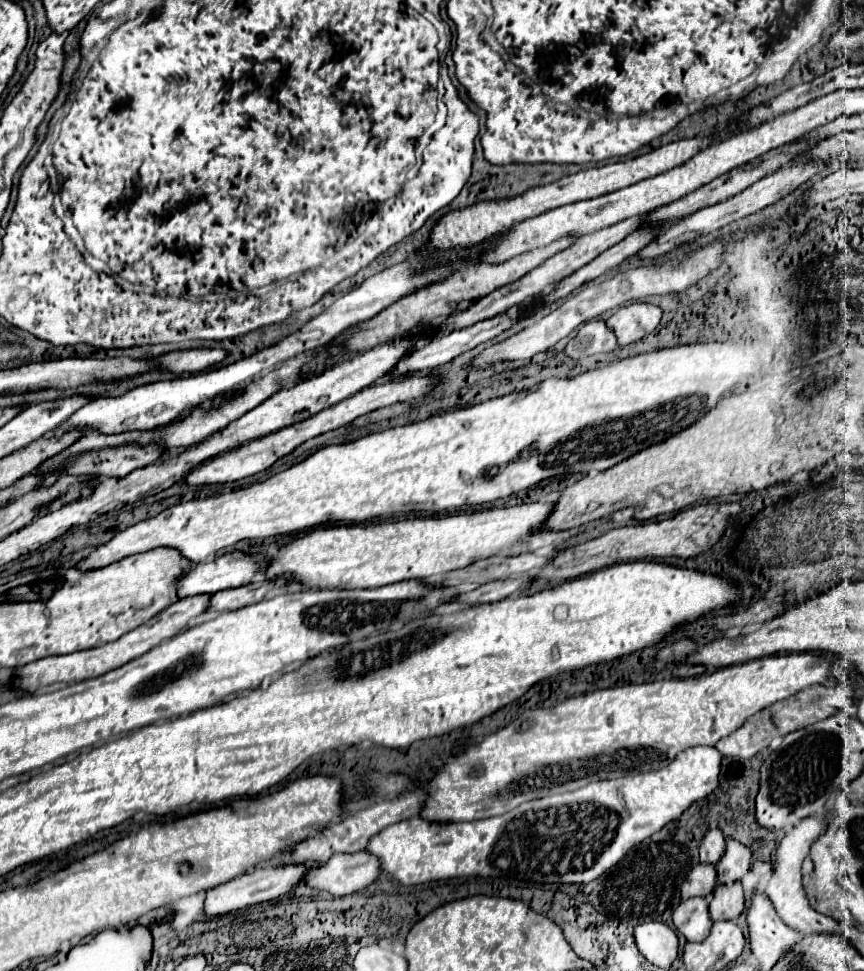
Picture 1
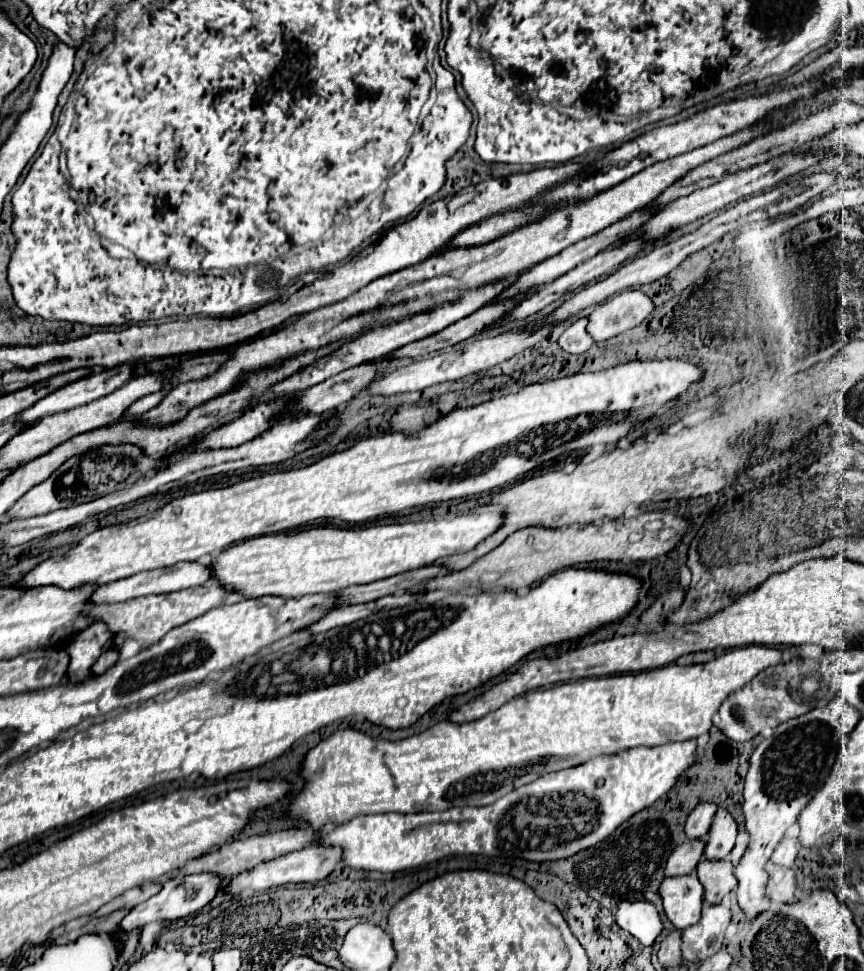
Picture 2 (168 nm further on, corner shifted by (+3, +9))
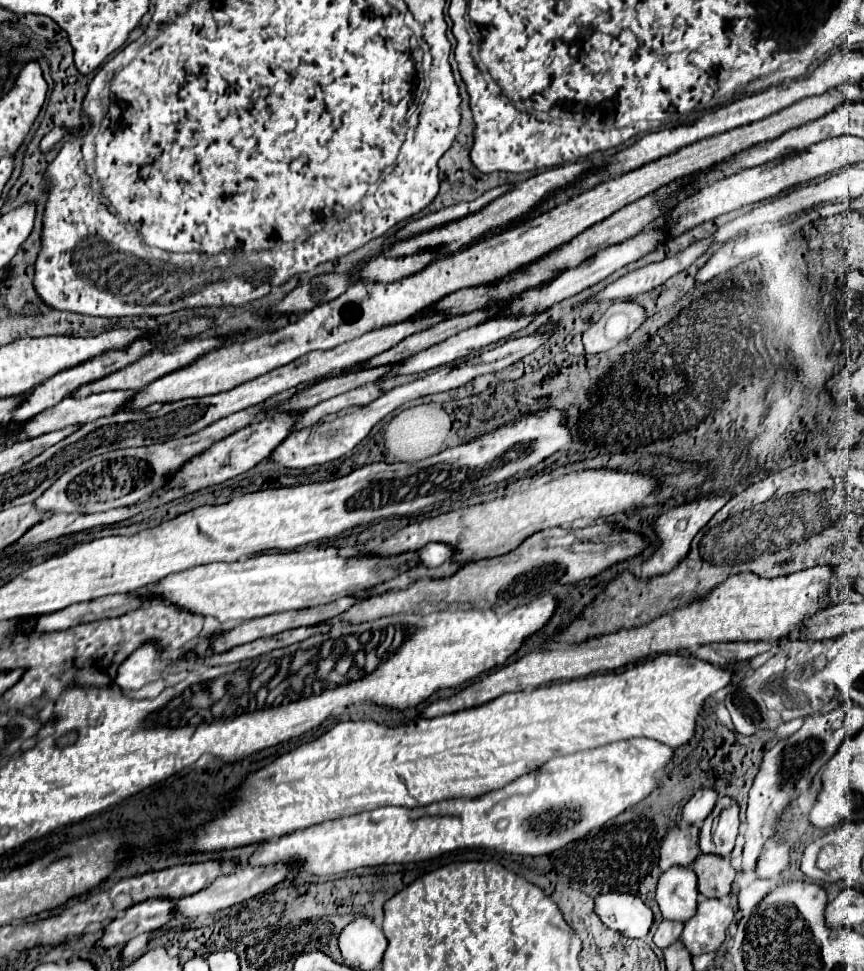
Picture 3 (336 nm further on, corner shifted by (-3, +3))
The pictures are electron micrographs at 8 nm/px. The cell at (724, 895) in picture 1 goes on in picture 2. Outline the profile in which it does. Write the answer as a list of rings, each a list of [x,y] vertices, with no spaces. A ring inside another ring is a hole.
[[[729,858],[723,860],[701,860],[697,864],[699,882],[705,888],[705,902],[719,904],[725,894],[729,894],[737,886],[737,878],[733,874],[733,864]]]

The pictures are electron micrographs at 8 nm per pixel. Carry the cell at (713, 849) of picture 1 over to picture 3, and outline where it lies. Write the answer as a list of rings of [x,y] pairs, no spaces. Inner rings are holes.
[[[699,790],[683,808],[683,820],[693,826],[701,826],[703,820],[715,808],[717,792],[715,790]]]

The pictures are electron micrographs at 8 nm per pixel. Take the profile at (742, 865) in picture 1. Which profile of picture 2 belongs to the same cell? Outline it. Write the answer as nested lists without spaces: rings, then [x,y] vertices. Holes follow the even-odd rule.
[[[719,808],[713,818],[713,826],[709,828],[709,840],[705,844],[703,856],[707,860],[725,858],[735,844],[735,836],[737,836],[737,824],[733,816],[725,808]]]

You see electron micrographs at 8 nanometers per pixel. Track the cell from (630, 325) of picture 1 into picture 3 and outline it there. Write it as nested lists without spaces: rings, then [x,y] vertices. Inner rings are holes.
[[[635,300],[613,302],[601,320],[583,334],[585,352],[597,354],[611,350],[619,342],[627,340],[645,322],[645,318],[645,308]]]

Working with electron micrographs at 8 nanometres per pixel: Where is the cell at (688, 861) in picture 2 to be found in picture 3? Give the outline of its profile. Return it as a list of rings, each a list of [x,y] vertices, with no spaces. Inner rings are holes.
[[[679,826],[671,830],[671,836],[663,840],[661,856],[659,856],[659,868],[669,870],[671,866],[691,866],[699,850],[699,826]]]

